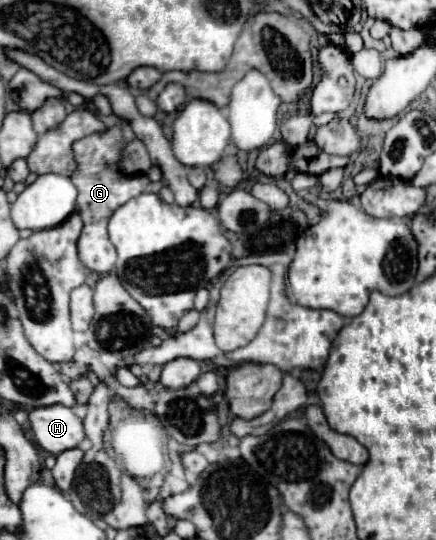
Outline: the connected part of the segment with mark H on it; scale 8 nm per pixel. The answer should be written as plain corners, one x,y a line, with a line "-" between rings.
37,406
29,412
29,424
37,444
53,456
75,448
85,436
83,422
67,406

